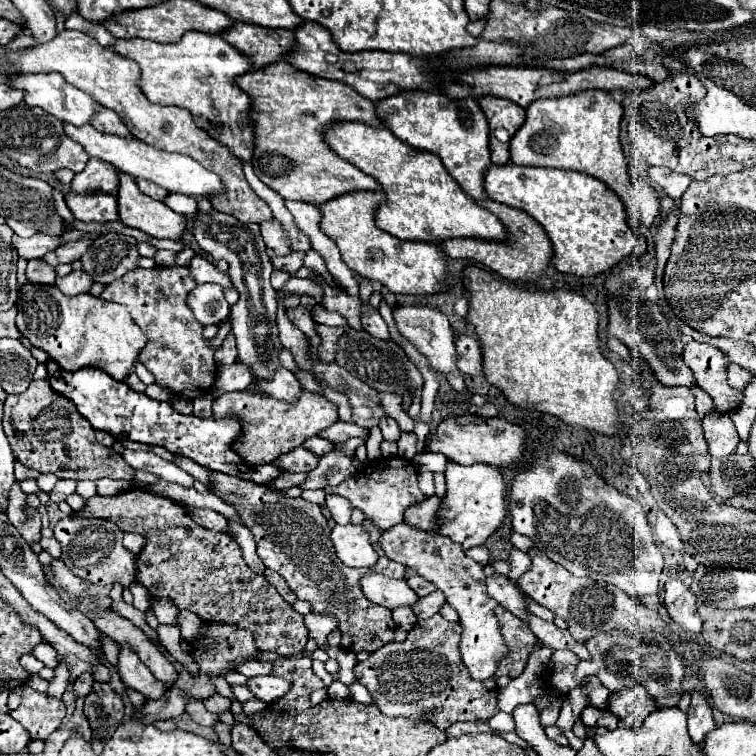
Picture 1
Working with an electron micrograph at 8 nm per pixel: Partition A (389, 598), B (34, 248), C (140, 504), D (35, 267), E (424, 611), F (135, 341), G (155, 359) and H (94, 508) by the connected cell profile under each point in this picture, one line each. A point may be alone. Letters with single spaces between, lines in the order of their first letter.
A
B
C H
D
E
F
G

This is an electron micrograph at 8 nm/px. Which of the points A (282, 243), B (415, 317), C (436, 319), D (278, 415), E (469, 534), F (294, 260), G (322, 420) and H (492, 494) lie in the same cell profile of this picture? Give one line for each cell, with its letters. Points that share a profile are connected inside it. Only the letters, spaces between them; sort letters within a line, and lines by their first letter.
A
B C
D G
E H
F

